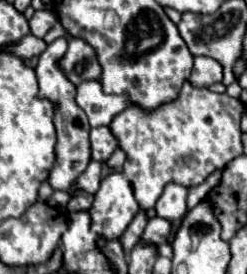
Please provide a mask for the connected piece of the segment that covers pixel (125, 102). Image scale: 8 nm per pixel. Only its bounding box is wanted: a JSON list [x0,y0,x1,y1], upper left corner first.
[77,80,131,128]

